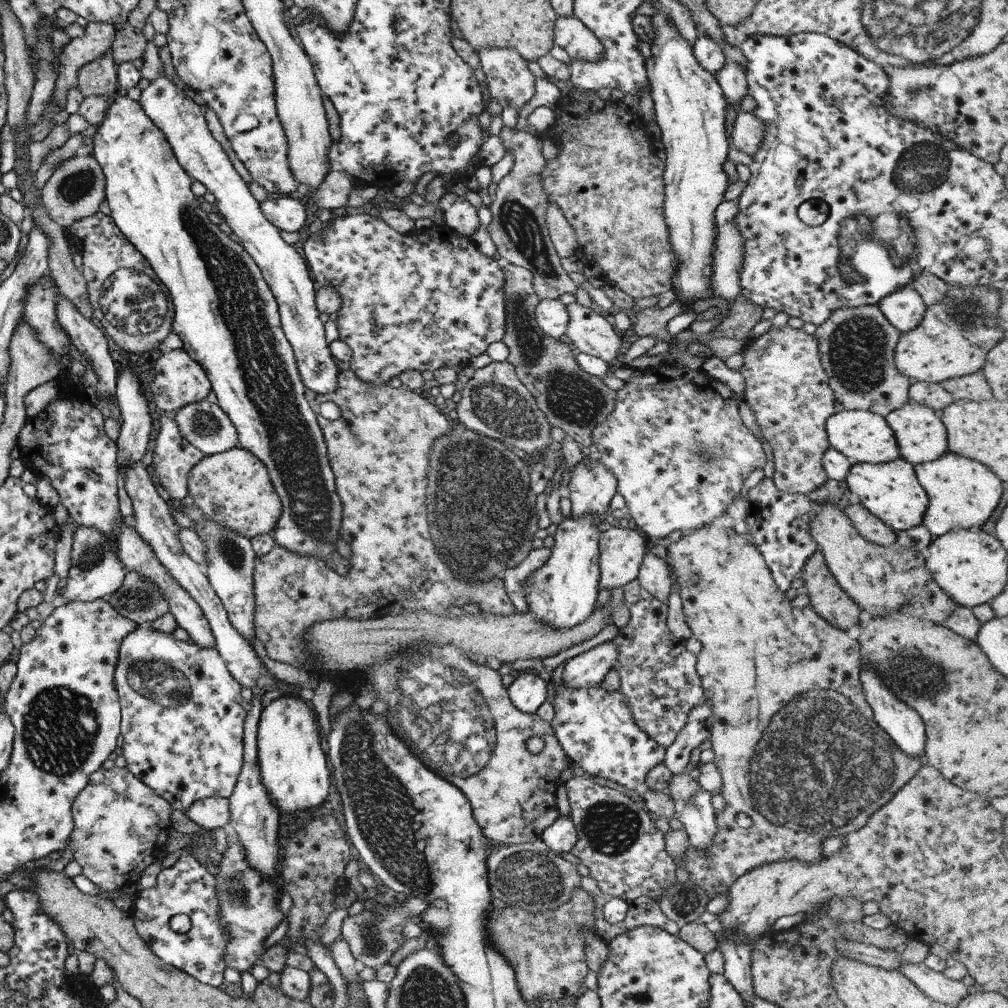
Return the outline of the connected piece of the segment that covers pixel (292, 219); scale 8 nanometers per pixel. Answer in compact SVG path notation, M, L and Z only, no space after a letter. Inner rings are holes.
M280 195L279 198L260 202L260 208L266 220L272 222L276 228L286 232L303 231L307 216L300 199Z

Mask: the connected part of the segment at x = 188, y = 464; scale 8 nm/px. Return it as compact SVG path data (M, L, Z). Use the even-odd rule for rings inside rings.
M163 412L157 419L160 430L158 430L156 440L154 440L156 444L154 444L154 456L152 456L152 466L149 470L160 482L160 486L170 494L171 498L181 501L187 500L188 474L205 456L180 434L180 428L178 428L173 414Z

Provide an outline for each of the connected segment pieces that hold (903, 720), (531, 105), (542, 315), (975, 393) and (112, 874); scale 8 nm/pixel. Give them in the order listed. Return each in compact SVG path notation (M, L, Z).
M866 664L861 666L860 680L862 681L862 688L865 692L865 699L868 701L870 708L872 709L875 721L879 724L880 728L894 740L898 745L898 748L912 756L912 758L920 758L924 756L924 744L926 742L924 721L918 715L918 712L910 706L906 706L902 700L898 700L880 680L880 676L872 670L872 668L866 668Z
M535 77L535 80L536 94L519 111L518 123L515 129L521 130L526 128L528 125L528 116L538 107L546 107L555 111L562 104L563 97L554 83L548 81L546 78Z
M540 299L536 305L537 324L551 340L557 340L568 330L570 318L566 307L558 299Z
M983 369L968 376L942 381L941 385L952 394L954 401L985 401L993 397Z
M115 766L109 770L100 767L97 771L94 771L90 775L90 780L88 780L86 788L83 788L82 792L76 796L76 800L72 802L72 816L75 827L70 835L67 848L73 853L74 860L76 860L76 862L78 862L78 864L82 867L82 874L84 874L88 880L91 880L94 884L96 884L96 886L102 890L104 896L107 896L108 894L112 894L112 892L120 891L126 884L134 882L138 883L140 876L142 876L142 872L144 872L150 864L156 862L156 860L162 855L162 846L166 843L168 833L172 829L170 822L172 811L173 808L171 804L168 804L162 796L158 796L158 794L156 794L150 786L144 784L142 780L136 778L136 776L134 776L127 767L119 768Z

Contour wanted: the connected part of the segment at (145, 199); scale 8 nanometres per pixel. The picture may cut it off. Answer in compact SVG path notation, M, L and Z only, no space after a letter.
M123 93L115 95L109 103L104 120L95 131L91 131L88 134L88 137L93 143L92 155L104 171L105 199L110 207L112 220L120 229L120 232L128 238L136 247L136 250L150 263L160 282L168 288L168 294L174 309L171 332L178 334L183 342L182 348L206 371L208 380L211 382L211 391L217 396L220 408L230 417L232 424L236 427L242 449L251 452L266 466L270 482L272 482L278 498L282 501L282 516L272 532L274 542L278 546L294 552L294 554L323 557L327 551L336 548L336 542L341 538L342 502L340 496L336 494L335 476L327 457L325 436L321 426L318 424L317 414L314 413L304 397L304 394L306 394L305 386L302 378L300 378L300 372L298 372L294 351L281 327L278 303L270 287L266 284L262 271L241 244L232 240L218 228L218 225L213 224L208 219L208 213L200 208L200 202L198 202L197 196L193 194L190 188L194 180L180 166L165 134L148 118L148 115L144 112L138 101L132 100L132 98L127 97Z

